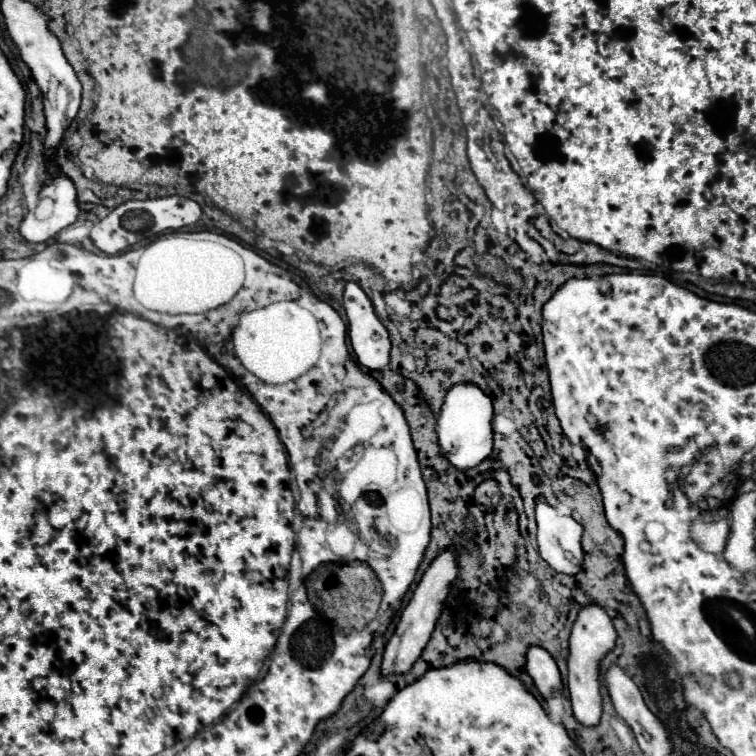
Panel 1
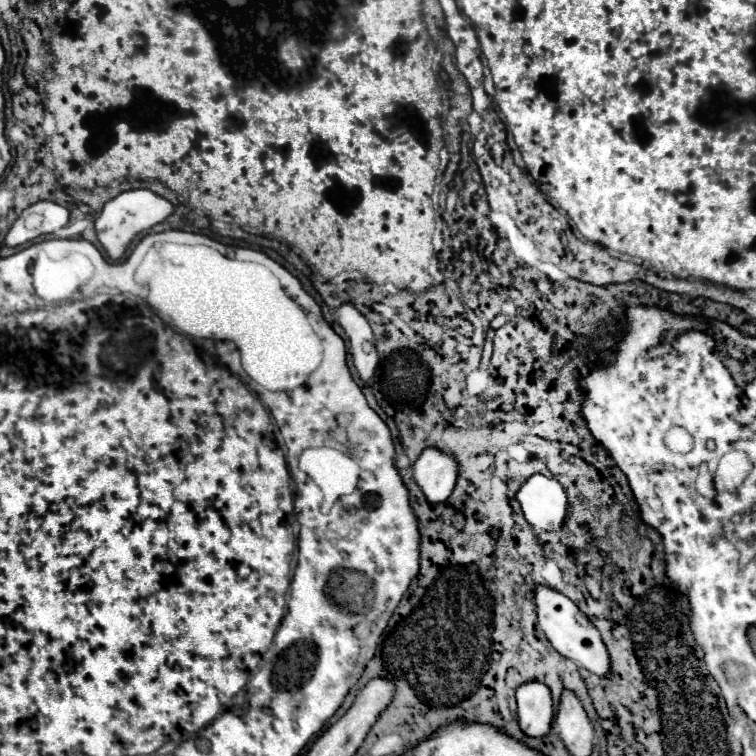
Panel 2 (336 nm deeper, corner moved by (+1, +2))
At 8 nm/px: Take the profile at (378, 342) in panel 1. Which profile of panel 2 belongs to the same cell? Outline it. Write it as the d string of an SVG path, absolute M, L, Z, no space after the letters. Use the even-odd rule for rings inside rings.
M346 302L338 308L338 322L342 324L348 340L350 340L350 350L354 358L354 366L360 374L360 378L366 382L372 378L378 366L378 352L374 344L374 334L372 328L362 312L356 310L352 302Z

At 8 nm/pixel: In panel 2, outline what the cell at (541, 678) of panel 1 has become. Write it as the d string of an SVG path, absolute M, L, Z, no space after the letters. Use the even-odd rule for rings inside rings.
M524 682L516 690L518 700L518 722L524 734L544 736L550 730L554 716L552 694L544 682Z

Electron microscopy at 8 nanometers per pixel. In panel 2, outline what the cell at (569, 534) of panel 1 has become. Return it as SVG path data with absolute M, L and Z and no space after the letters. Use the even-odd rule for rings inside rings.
M534 474L522 484L516 498L524 518L536 532L554 532L564 526L568 498L556 478Z

